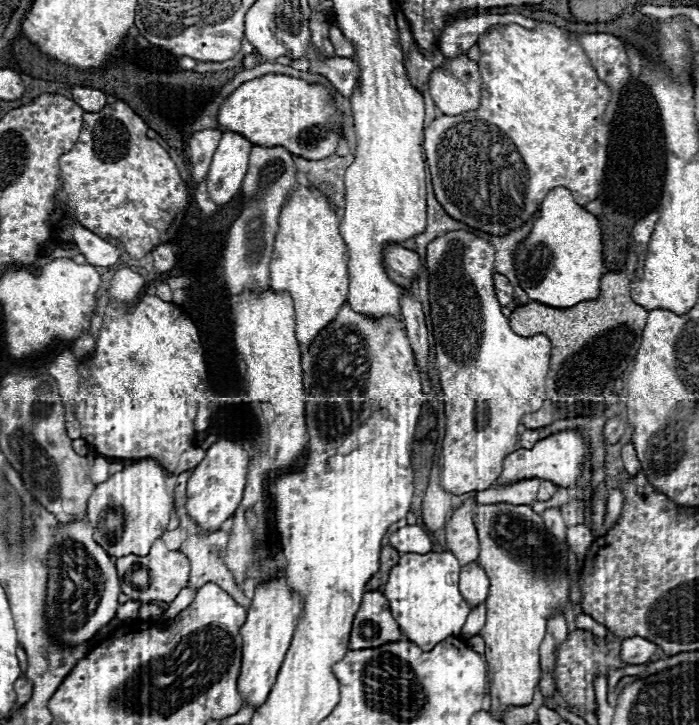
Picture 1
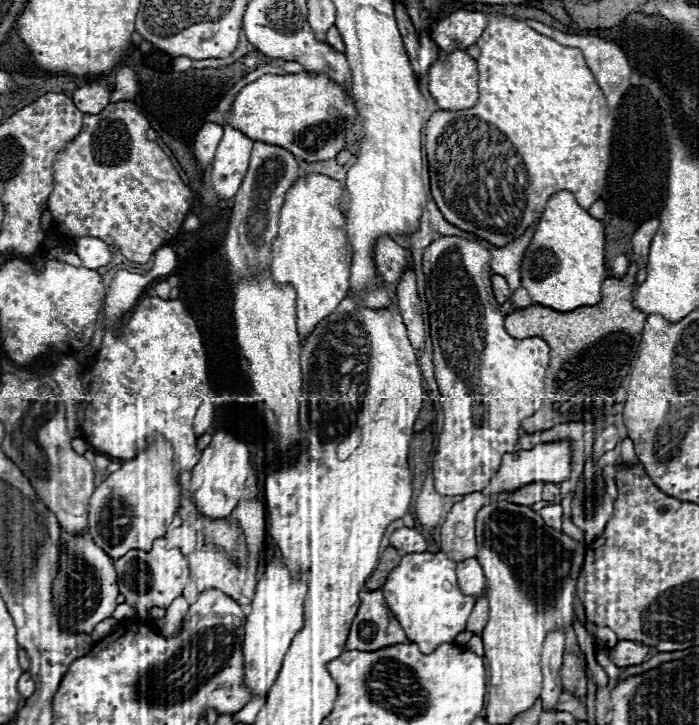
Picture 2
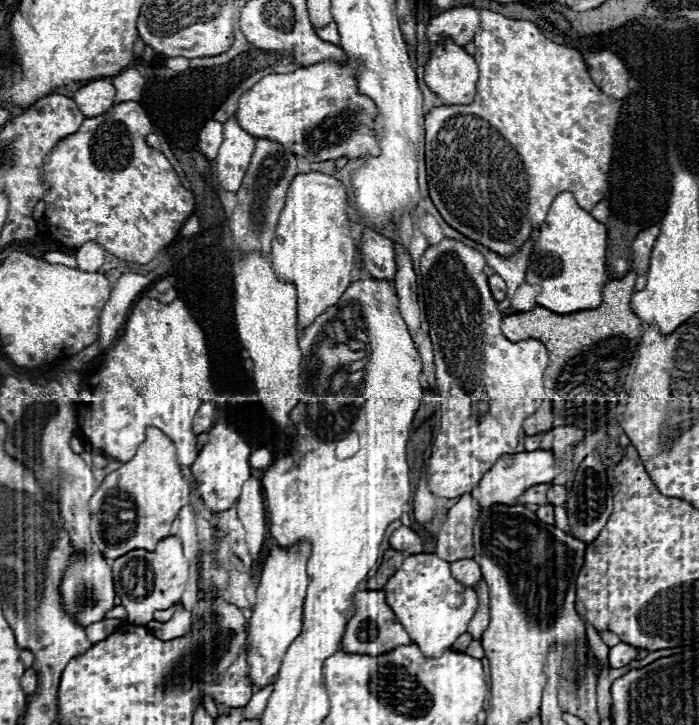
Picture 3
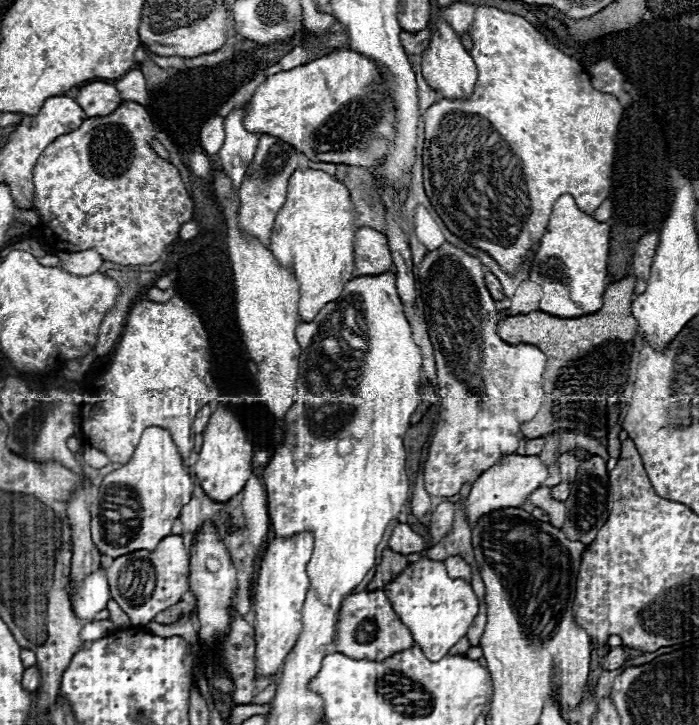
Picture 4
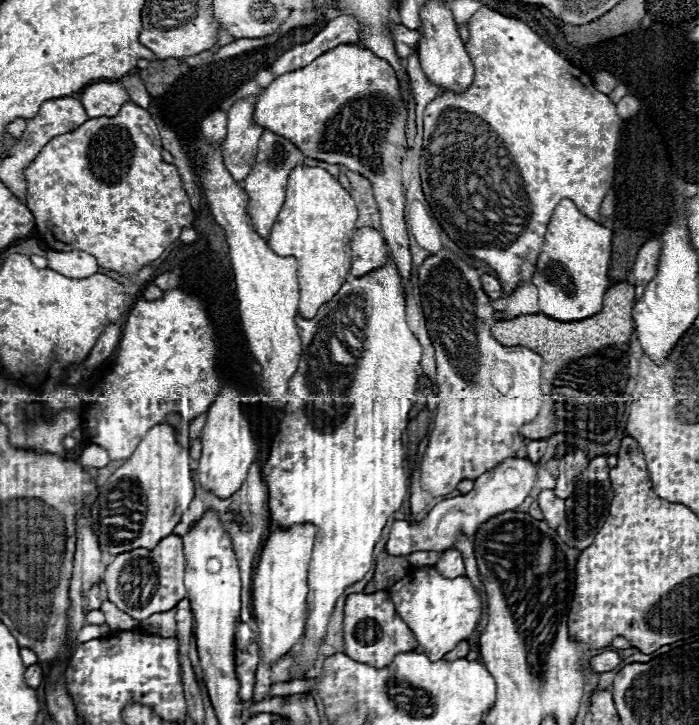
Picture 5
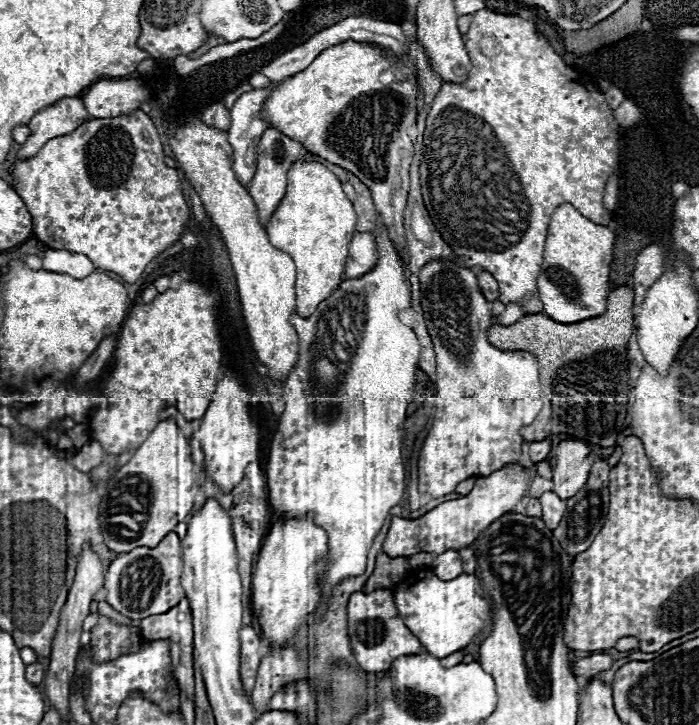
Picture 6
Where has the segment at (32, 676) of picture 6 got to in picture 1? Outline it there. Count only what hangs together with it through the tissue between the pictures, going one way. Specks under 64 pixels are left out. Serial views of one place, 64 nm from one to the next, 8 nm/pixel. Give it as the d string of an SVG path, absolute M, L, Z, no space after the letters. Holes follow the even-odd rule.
M22 676L22 678L16 680L14 690L16 690L16 704L22 706L22 704L26 704L26 702L30 700L30 696L32 696L32 682L28 682L28 680Z

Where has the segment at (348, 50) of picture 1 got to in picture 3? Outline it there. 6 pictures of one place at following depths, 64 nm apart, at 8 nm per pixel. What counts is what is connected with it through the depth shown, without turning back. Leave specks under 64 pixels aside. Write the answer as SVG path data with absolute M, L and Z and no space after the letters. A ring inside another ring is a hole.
M330 22L328 26L324 26L324 28L320 28L320 30L316 30L316 34L322 38L322 40L326 40L326 42L332 42L332 44L340 44L340 36L338 36L338 28L336 28L336 24L334 22Z

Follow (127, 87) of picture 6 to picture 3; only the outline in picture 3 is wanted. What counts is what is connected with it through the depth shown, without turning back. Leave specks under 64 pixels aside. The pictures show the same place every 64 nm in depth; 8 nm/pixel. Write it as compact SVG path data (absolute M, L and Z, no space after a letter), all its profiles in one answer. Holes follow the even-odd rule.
M94 80L82 86L74 94L74 100L86 116L98 116L98 114L104 114L110 106L114 106L114 96L116 96L116 90L112 82Z

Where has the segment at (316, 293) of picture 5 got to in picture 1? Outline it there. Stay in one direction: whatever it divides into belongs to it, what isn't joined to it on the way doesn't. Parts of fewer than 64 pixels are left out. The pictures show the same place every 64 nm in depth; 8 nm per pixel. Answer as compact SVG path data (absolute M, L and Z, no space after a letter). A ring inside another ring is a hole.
M300 186L284 204L280 214L280 228L274 242L274 254L270 262L270 288L274 292L288 292L296 310L296 338L302 348L308 348L314 338L336 318L338 310L348 298L348 248L338 232L338 216L330 208L328 196L318 190Z

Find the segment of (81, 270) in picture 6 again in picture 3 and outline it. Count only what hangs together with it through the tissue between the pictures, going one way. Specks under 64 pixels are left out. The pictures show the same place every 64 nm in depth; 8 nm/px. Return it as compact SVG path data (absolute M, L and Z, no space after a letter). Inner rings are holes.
M84 242L78 250L76 250L76 260L78 260L78 268L80 270L88 270L88 272L96 272L104 260L106 260L106 252L100 244L96 242Z

